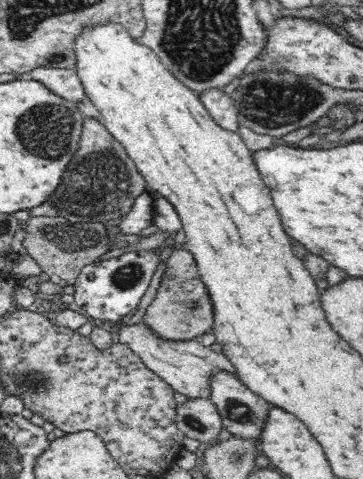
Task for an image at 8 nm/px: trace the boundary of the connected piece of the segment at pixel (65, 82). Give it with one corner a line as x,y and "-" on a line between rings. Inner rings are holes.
34,68
29,72
19,73
16,77
20,80
34,79
39,81
52,93
74,103
86,99
84,86
74,68

